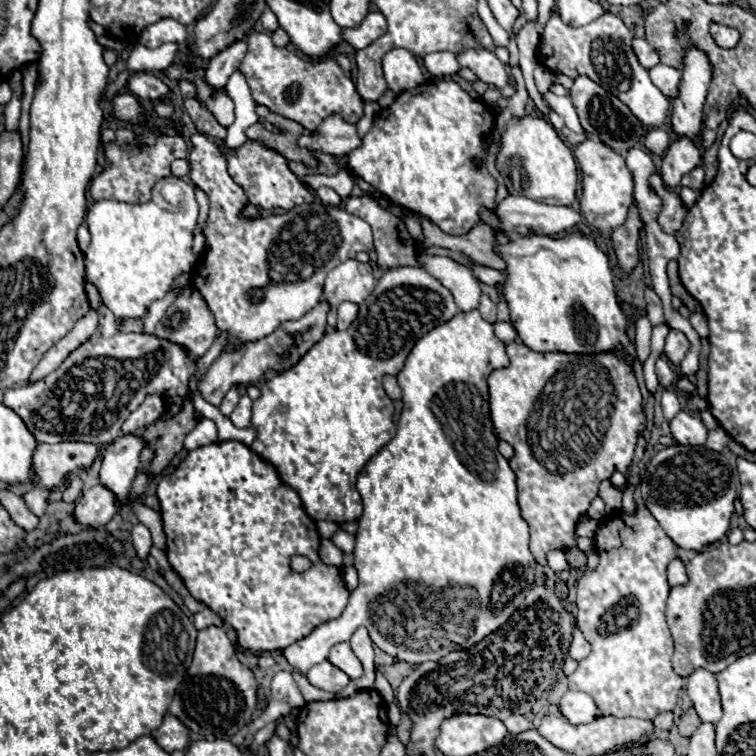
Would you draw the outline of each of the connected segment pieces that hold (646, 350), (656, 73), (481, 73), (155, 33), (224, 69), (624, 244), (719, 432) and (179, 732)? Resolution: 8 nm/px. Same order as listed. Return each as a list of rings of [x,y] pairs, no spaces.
[[[642,315],[636,323],[636,351],[638,351],[640,363],[644,363],[650,355],[650,333],[652,333],[652,325],[648,317]]]
[[[658,63],[656,67],[652,67],[652,69],[648,71],[648,75],[650,75],[652,83],[654,83],[666,97],[670,97],[670,99],[676,97],[676,89],[678,89],[678,85],[680,85],[680,71],[678,71],[678,69]]]
[[[468,49],[458,57],[458,63],[462,67],[468,67],[476,77],[488,85],[504,87],[508,83],[508,73],[504,63],[490,51],[484,49]]]
[[[160,19],[158,23],[154,23],[142,31],[138,41],[144,47],[154,49],[154,47],[160,47],[162,43],[170,43],[170,41],[184,43],[186,37],[188,37],[188,31],[182,23],[178,23],[174,19]]]
[[[240,39],[232,45],[228,45],[224,51],[220,51],[216,57],[210,59],[210,65],[206,69],[206,81],[214,87],[214,89],[222,89],[228,81],[228,77],[232,75],[232,69],[238,69],[240,61],[244,59],[248,49],[246,39]]]
[[[636,203],[628,211],[628,219],[624,225],[616,227],[610,235],[614,253],[618,259],[618,265],[624,275],[628,275],[636,265],[638,265],[638,239],[640,239],[640,229],[642,229],[642,219],[638,215]]]
[[[718,427],[718,429],[714,429],[714,431],[708,433],[706,447],[712,449],[712,451],[722,451],[728,445],[728,441],[730,441],[730,435],[722,427]]]
[[[170,713],[164,717],[162,725],[152,731],[152,737],[166,753],[188,747],[188,729],[180,721],[176,721],[176,717],[172,717]]]

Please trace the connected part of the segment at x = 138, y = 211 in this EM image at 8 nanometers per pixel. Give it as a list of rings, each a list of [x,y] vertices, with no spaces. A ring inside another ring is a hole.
[[[166,177],[156,183],[152,199],[148,203],[120,203],[120,201],[96,201],[86,217],[90,229],[90,247],[84,253],[86,281],[94,283],[102,295],[104,305],[118,319],[142,319],[148,307],[166,295],[172,281],[184,273],[192,271],[196,257],[192,253],[192,235],[199,215],[199,205],[194,197],[194,189],[184,179]]]

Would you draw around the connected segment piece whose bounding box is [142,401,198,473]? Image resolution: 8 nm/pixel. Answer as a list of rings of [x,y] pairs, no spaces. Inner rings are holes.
[[[186,401],[182,411],[176,417],[172,417],[170,421],[162,421],[160,419],[154,425],[146,427],[146,431],[142,433],[142,439],[146,443],[152,443],[154,449],[156,449],[156,457],[152,459],[150,473],[160,473],[170,463],[170,459],[178,451],[182,451],[184,437],[196,425],[198,425],[198,419],[194,417],[194,405],[190,401]]]

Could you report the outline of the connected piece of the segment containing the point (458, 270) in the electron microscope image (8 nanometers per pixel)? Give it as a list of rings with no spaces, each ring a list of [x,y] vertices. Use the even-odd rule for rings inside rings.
[[[420,253],[418,261],[424,271],[428,271],[434,279],[452,291],[460,311],[472,311],[478,307],[482,289],[468,267],[456,263],[450,257],[434,257],[426,253]]]

